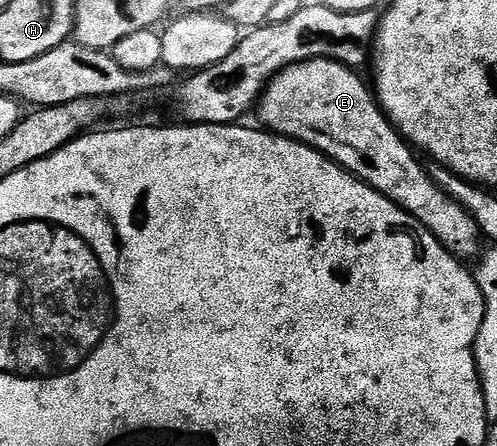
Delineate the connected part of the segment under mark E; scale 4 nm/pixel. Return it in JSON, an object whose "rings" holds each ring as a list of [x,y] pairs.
{"rings":[[[310,59],[304,63],[294,63],[291,67],[287,67],[284,71],[278,71],[273,78],[267,82],[264,87],[262,95],[259,96],[257,104],[257,112],[259,111],[259,119],[266,130],[277,134],[284,135],[287,139],[296,139],[298,143],[309,145],[313,149],[317,149],[323,155],[328,155],[330,159],[337,165],[345,168],[350,175],[355,175],[363,183],[368,183],[373,189],[377,189],[377,193],[381,193],[385,197],[389,197],[389,201],[393,201],[401,209],[405,209],[417,222],[425,225],[425,229],[429,229],[429,233],[433,233],[433,237],[437,237],[437,241],[441,241],[443,246],[456,257],[464,257],[463,255],[471,254],[475,249],[475,235],[477,236],[477,228],[471,214],[463,208],[459,202],[451,195],[447,195],[436,184],[435,180],[431,178],[430,174],[419,164],[420,156],[409,146],[406,139],[396,131],[392,125],[391,120],[387,118],[382,107],[379,106],[379,100],[373,94],[372,88],[365,80],[359,76],[358,70],[352,69],[346,63],[339,63],[335,59]]]}

